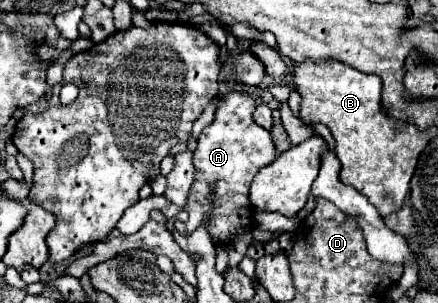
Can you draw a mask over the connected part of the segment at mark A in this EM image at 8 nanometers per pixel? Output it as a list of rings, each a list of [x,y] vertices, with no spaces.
[[[230,92],[218,104],[214,122],[202,130],[194,152],[194,182],[186,206],[182,208],[188,212],[188,220],[184,222],[186,234],[192,234],[204,224],[204,216],[210,216],[206,230],[218,246],[228,246],[240,232],[248,230],[246,226],[252,224],[254,210],[248,202],[248,186],[260,168],[276,160],[270,132],[254,124],[254,110],[256,100],[250,94]]]

